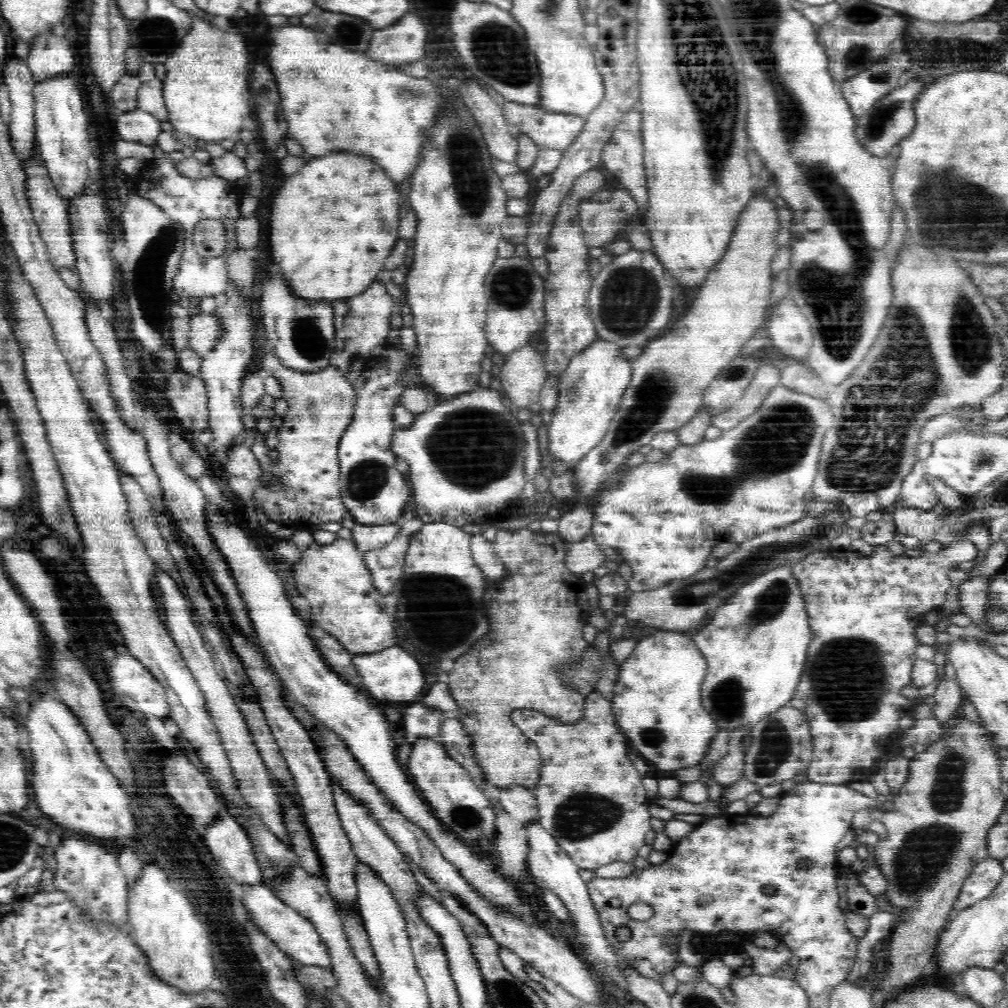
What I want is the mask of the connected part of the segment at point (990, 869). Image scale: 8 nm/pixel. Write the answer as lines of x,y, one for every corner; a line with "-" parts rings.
988,858
977,864
962,885
956,900
952,902
952,908
948,910
948,920
972,903
988,896
992,888
996,888
996,884
1000,882
1001,876
1004,876
1002,861

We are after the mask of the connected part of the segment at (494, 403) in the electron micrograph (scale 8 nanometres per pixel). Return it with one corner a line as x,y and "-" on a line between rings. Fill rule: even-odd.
481,386
446,402
431,403
424,412
415,414
413,422
410,426
406,426
406,428
395,425
392,428
392,436
388,438
388,448
392,449
394,455
397,457
400,456
402,460
406,460
410,468
408,480
412,482
412,490
414,490
411,496
411,509
415,516
418,514
418,518
421,518
425,523
444,521
458,528
468,526
468,524
482,525
482,522
492,524
492,522
498,522
498,520
502,521
502,518
510,517
518,506
518,498
530,492
528,476
526,476
526,470
524,470
524,460
526,460
524,448
526,448
526,441
524,439
522,425
523,422
518,419
515,409
507,402
501,390

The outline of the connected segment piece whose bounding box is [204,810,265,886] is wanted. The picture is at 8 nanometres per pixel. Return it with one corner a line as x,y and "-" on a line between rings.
222,810
222,818
207,828
204,837
215,860
219,860
234,881
241,885
264,885
263,868
249,837
240,825

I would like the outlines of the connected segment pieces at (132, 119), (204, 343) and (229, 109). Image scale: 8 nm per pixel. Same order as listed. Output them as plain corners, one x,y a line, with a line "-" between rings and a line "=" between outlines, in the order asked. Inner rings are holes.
140,108
120,113
116,126
122,140
148,146
154,144
158,134
168,128
166,123
156,118
151,112
=
203,311
188,317
187,345
203,355
212,348
213,341
217,338
217,319
=
197,15
190,16
190,20
191,26
184,35
182,44
177,45
177,48
170,53
168,60
164,61
167,73
163,80
163,97
170,111
167,125
173,125
178,130
204,141
220,142
225,138
237,138
242,121
254,112
250,108
252,92
250,92
248,48
240,34
224,32
214,26
216,22
203,20

